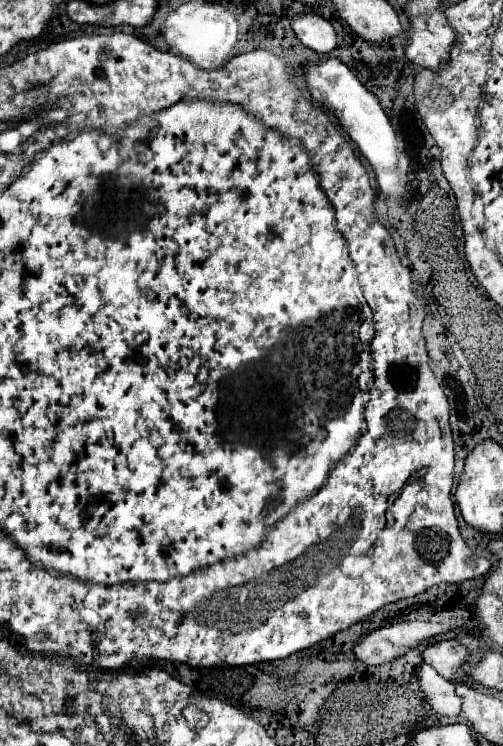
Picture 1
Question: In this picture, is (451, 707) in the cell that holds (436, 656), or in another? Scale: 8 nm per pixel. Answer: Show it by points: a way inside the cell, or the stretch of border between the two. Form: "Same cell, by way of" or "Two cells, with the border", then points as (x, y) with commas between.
Two cells, with the border (424, 662), (428, 663), (428, 665), (431, 665), (434, 669), (436, 669), (436, 671), (442, 677), (445, 677), (448, 681), (451, 681), (455, 684)

